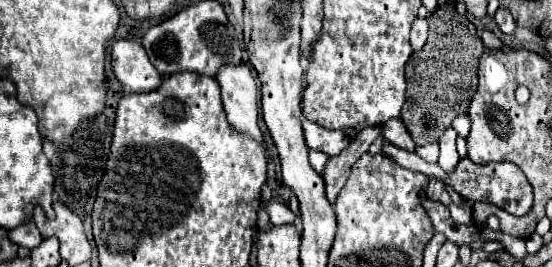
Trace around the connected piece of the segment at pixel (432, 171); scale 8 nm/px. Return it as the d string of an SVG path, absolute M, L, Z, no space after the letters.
M385 142L385 146L383 146L383 154L395 158L395 162L399 162L403 168L419 170L419 172L427 174L429 178L435 178L435 180L441 180L443 184L449 184L455 192L459 192L465 200L469 200L473 204L475 202L497 204L497 206L503 206L513 216L523 216L523 214L527 214L527 210L531 210L533 186L527 182L527 176L513 162L475 164L475 162L469 162L469 158L461 158L453 172L445 172L439 164L429 164L423 158L419 158L417 154L407 152L407 150L401 150L401 148L397 148L397 146L389 144L389 142Z

